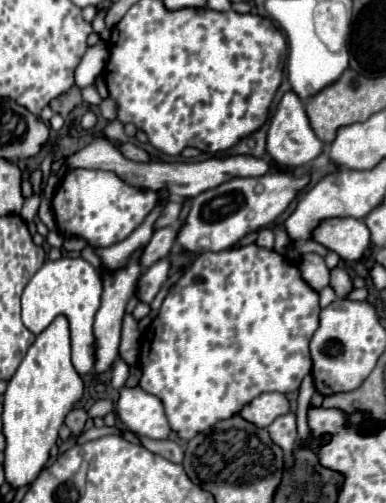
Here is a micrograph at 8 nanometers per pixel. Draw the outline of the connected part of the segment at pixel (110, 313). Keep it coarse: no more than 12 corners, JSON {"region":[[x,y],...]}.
{"region":[[138,256],[104,274],[94,318],[94,370],[118,358],[120,326],[140,276]]}

